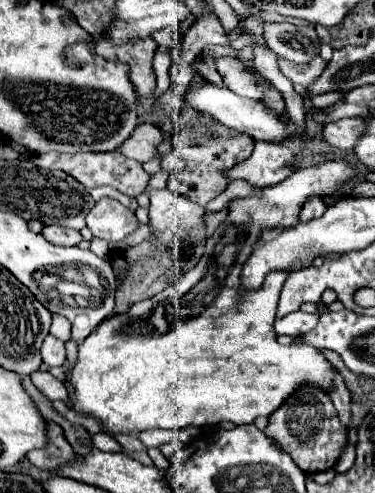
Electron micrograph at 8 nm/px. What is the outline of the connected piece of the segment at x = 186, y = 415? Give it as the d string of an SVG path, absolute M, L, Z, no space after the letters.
M331 160L297 170L283 182L261 188L261 196L229 202L227 220L207 238L205 254L179 284L159 292L151 300L131 306L125 314L109 316L79 344L77 366L67 372L67 378L75 384L75 394L69 396L73 408L95 416L109 434L137 434L149 428L181 430L187 426L211 426L223 420L233 424L251 424L257 416L273 414L273 410L277 410L301 386L315 386L323 392L331 392L335 370L323 352L309 344L283 346L277 342L277 334L273 330L277 300L291 270L269 272L257 290L241 288L241 270L263 230L297 226L299 210L305 202L311 198L333 202L339 188L357 174L359 170L351 162Z

